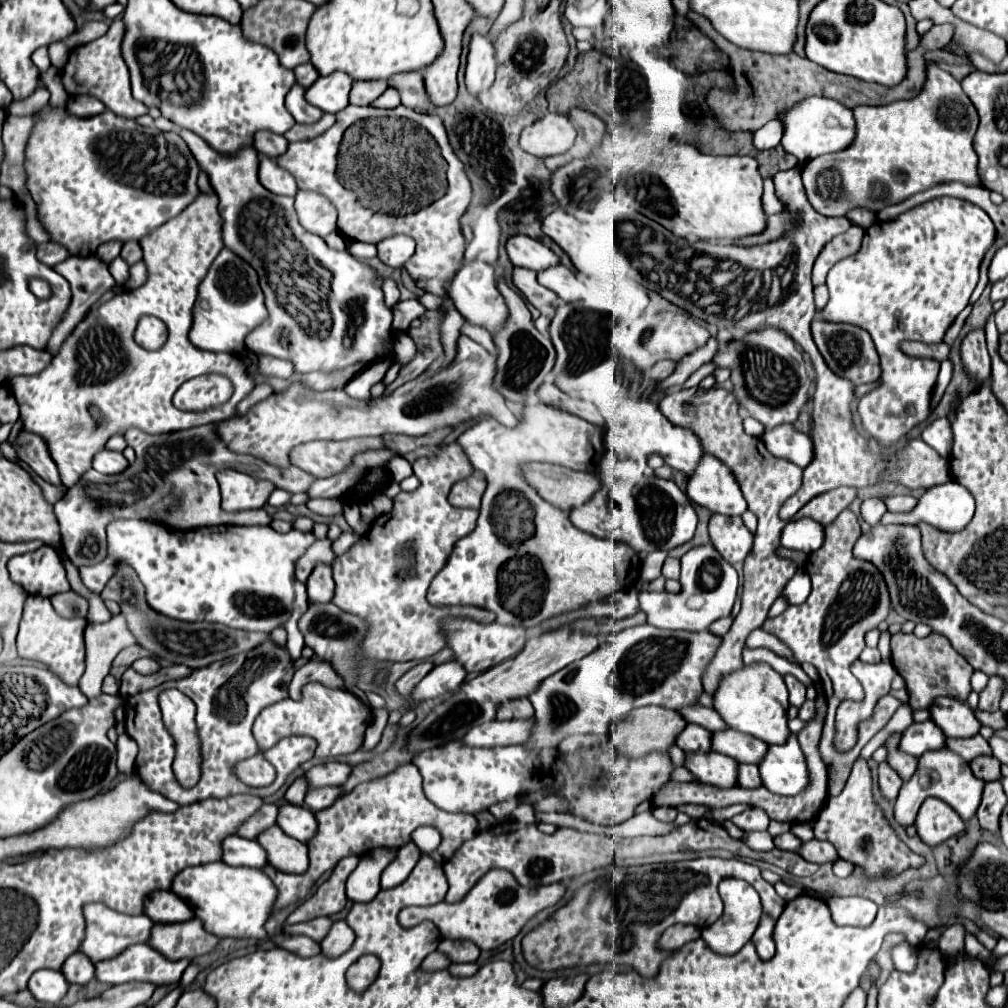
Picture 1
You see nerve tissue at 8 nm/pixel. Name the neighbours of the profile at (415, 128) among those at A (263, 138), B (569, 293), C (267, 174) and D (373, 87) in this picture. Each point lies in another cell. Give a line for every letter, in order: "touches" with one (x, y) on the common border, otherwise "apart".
A: touches (284, 152)
B: apart
C: touches (289, 172)
D: touches (359, 105)

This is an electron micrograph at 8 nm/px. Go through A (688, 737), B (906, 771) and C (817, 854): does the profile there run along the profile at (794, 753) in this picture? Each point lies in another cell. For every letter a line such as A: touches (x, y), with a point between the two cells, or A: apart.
A: apart
B: apart
C: apart

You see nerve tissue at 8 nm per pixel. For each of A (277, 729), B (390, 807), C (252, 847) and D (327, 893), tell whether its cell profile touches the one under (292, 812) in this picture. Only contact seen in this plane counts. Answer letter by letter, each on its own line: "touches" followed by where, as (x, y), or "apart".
A: apart
B: touches (317, 827)
C: apart
D: apart

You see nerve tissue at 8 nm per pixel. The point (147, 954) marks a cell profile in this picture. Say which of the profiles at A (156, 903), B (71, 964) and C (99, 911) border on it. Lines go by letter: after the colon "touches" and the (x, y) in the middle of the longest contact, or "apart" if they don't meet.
A: apart
B: touches (94, 970)
C: touches (121, 951)

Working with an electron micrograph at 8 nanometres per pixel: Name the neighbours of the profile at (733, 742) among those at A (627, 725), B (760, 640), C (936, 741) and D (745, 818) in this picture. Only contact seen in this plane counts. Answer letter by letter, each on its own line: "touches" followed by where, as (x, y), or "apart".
A: apart
B: apart
C: apart
D: apart

